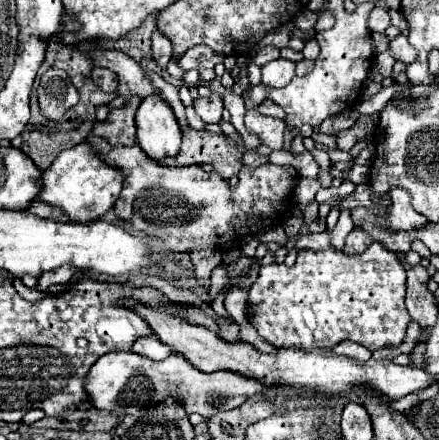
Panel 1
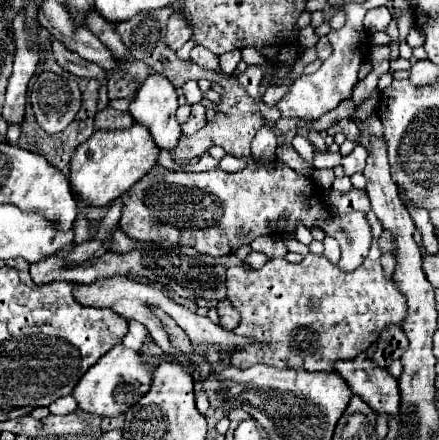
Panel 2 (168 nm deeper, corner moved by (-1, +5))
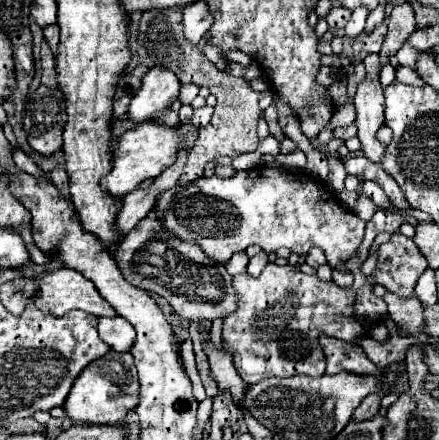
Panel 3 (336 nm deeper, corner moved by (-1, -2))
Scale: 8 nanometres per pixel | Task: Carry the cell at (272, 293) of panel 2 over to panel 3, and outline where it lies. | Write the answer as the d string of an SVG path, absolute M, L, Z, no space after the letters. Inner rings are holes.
M380 209L372 217L372 221L366 223L362 245L356 253L356 259L352 259L354 285L350 289L340 289L334 281L320 281L316 275L306 275L290 265L280 267L276 263L268 263L266 269L258 277L250 277L246 271L234 275L234 289L238 293L238 309L224 319L222 341L234 357L234 365L236 365L238 375L248 385L254 385L254 383L268 379L268 377L292 377L292 375L300 375L300 373L320 377L320 375L324 375L324 369L326 369L326 359L324 359L322 347L318 343L318 337L322 333L332 335L342 341L356 343L362 335L368 335L370 327L384 321L386 319L386 303L372 293L372 285L368 283L368 279L364 277L360 267L366 261L366 257L370 253L370 245L376 239L376 235L382 231L396 233L402 223L404 223L402 215L396 215L396 213L392 215L392 213L386 213Z

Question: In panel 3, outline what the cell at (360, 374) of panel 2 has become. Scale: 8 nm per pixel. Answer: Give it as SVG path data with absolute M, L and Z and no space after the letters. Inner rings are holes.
M322 335L320 345L326 357L326 373L330 375L334 375L334 371L350 371L350 373L360 373L360 375L380 373L380 369L366 357L364 349L354 343L342 343L340 339Z

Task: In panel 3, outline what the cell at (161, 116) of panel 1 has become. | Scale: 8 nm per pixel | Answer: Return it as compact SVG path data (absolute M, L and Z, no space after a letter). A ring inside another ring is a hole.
M162 65L150 67L140 81L142 85L138 93L132 97L128 109L128 119L132 119L134 123L154 119L154 115L170 107L180 93L178 77Z

